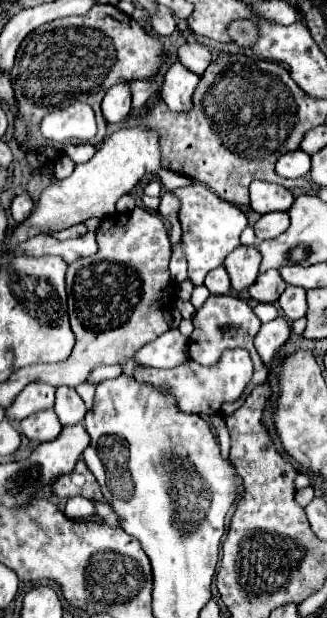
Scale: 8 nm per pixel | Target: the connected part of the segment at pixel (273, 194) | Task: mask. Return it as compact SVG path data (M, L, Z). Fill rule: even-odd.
M267 181L251 183L251 209L255 213L265 215L271 211L289 211L291 203L293 195L289 189Z

